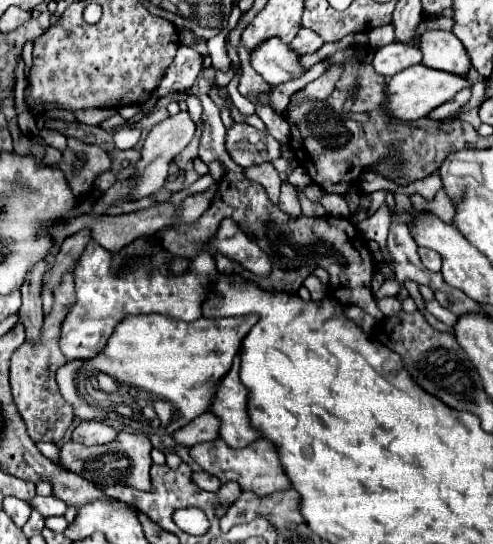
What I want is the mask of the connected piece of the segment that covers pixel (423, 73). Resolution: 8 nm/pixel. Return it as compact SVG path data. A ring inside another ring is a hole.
M414 65L404 69L402 73L394 75L388 85L386 85L386 103L384 103L384 113L392 119L400 121L416 121L420 117L426 117L434 107L442 105L444 101L450 101L460 89L470 87L470 81L466 77L456 77L452 73L436 71L424 65Z

